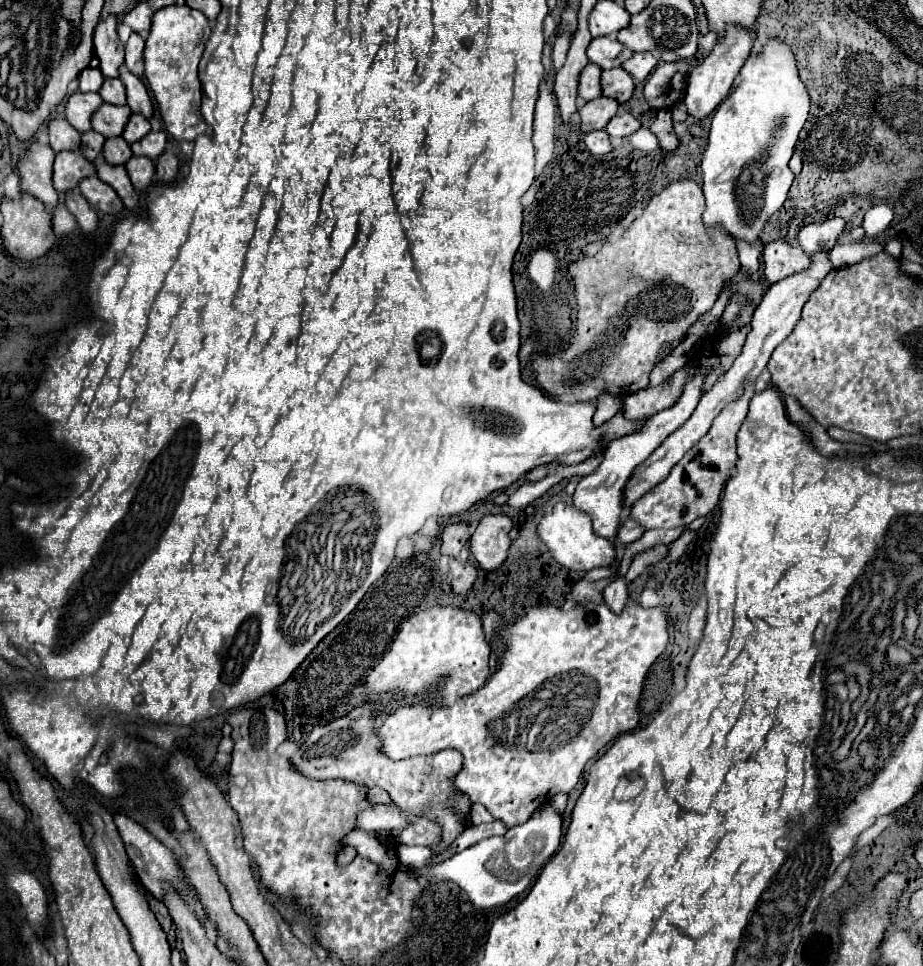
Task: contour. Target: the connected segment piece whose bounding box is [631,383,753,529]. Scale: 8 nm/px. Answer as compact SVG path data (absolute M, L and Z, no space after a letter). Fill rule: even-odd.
M753 383L745 387L745 395L731 403L719 417L713 421L713 427L709 433L691 449L685 453L685 457L671 469L669 477L661 481L653 491L645 493L639 501L631 507L631 519L637 521L643 529L673 529L681 525L689 525L693 519L709 515L715 505L719 503L719 497L725 489L725 483L729 477L735 475L735 463L737 463L737 431L747 415L749 399L753 395Z

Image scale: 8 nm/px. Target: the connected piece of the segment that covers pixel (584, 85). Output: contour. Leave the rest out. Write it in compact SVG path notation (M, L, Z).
M589 63L581 77L579 77L579 95L585 99L585 101L591 101L591 99L597 99L597 97L603 97L603 89L601 89L601 67L595 65L595 63Z

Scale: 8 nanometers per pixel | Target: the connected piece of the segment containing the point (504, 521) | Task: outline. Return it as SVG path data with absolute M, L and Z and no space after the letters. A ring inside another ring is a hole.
M485 515L475 533L471 535L471 553L477 559L479 567L485 571L497 569L505 557L507 549L511 545L509 531L513 529L513 521L507 515Z

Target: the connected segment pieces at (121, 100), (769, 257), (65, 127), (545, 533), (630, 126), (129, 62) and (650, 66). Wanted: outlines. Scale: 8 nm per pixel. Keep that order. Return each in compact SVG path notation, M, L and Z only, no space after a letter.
M115 79L115 81L107 81L103 83L103 89L99 91L99 95L103 97L105 103L111 103L111 105L127 105L127 93L125 93L125 85L121 79Z
M785 239L765 245L763 261L769 283L777 283L785 277L791 277L791 273L799 273L811 267L811 257L807 257L799 245L787 243Z
M65 119L49 121L49 145L55 153L59 151L79 151L81 133L71 127Z
M565 503L555 505L555 511L547 513L541 519L537 531L541 541L545 541L545 545L553 551L555 561L567 569L589 571L595 567L609 567L615 561L615 545L609 539L595 535L591 517L587 517L585 513L579 513L571 505L565 505Z
M623 113L623 115L615 115L611 119L611 123L607 125L607 133L611 137L627 137L627 135L635 133L639 127L641 127L641 123L633 115Z
M133 33L125 45L125 65L137 77L143 77L143 69L145 69L143 67L143 63L145 63L143 61L143 47L145 47L145 41L137 33Z
M635 53L625 65L623 69L635 79L635 83L645 81L645 77L649 77L649 73L655 69L657 59L651 53Z

